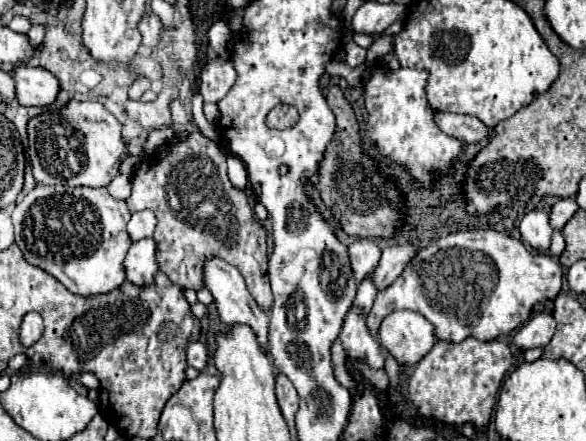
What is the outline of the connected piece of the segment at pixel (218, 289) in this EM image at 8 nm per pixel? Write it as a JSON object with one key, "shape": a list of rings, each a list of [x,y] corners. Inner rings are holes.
{"shape":[[[214,256],[214,258],[208,258],[204,262],[204,266],[202,266],[202,278],[204,278],[204,286],[214,296],[214,302],[216,302],[216,308],[218,308],[222,324],[238,324],[238,322],[240,324],[248,324],[256,332],[260,344],[264,344],[264,348],[266,348],[268,346],[268,316],[256,304],[256,300],[252,298],[252,294],[248,292],[242,274],[232,264],[228,264],[226,260]]]}

